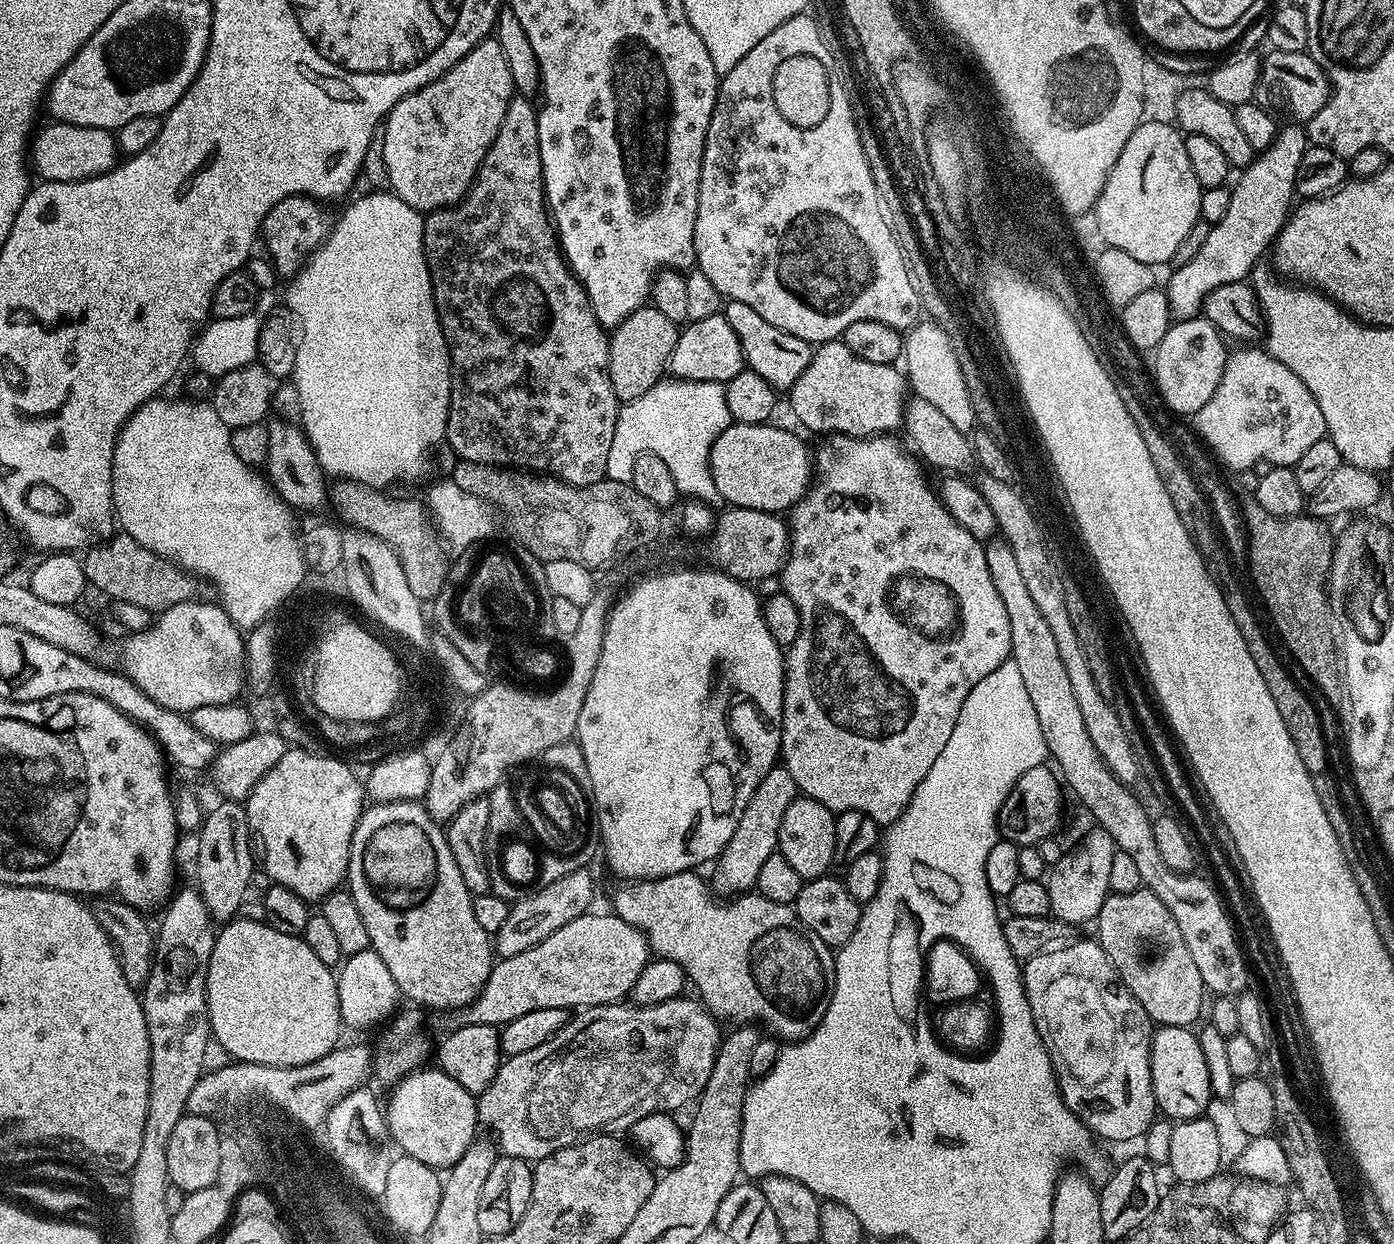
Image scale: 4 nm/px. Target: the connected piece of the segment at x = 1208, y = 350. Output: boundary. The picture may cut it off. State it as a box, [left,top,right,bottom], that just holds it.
[1154,318,1230,418]

